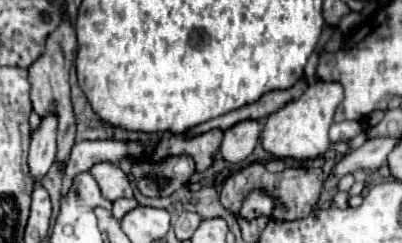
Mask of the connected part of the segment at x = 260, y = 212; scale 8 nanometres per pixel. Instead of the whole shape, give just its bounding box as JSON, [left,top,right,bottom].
[239,190,277,220]

